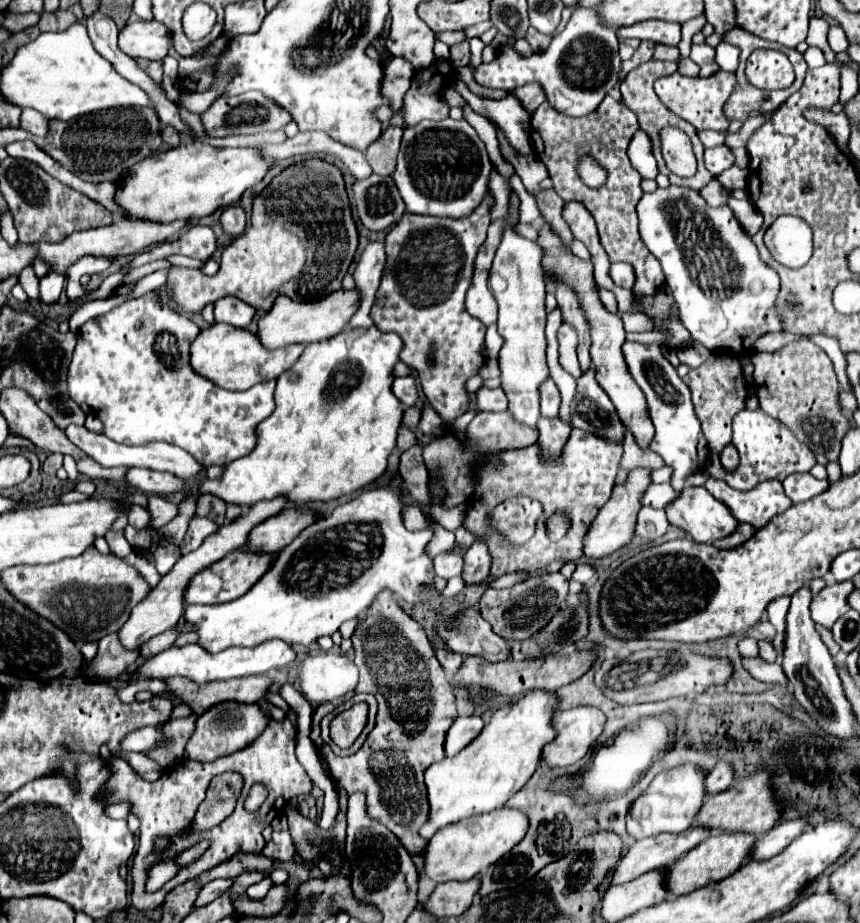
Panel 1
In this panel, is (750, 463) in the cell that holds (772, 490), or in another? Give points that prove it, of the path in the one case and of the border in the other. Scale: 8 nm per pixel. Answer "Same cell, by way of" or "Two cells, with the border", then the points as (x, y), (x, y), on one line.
Two cells, with the border (710, 477), (724, 480), (731, 488), (736, 488), (740, 491), (752, 490), (757, 484), (772, 479), (782, 483)

